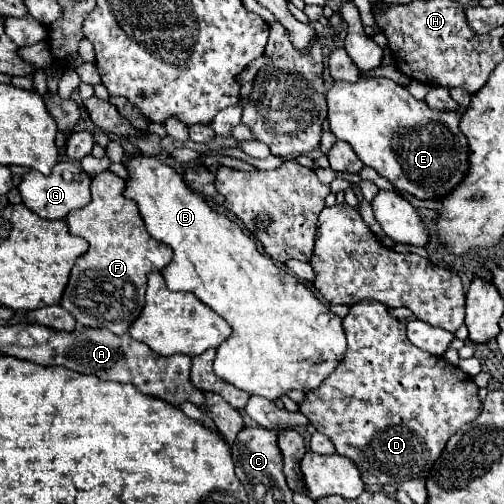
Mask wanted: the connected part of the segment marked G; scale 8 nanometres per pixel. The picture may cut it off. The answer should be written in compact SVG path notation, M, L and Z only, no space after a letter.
M60 161L54 165L50 175L28 171L18 185L22 203L42 219L64 219L70 211L84 207L90 201L90 177L82 171L76 161Z

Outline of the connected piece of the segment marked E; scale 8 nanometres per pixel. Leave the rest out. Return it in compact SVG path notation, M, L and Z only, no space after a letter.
M360 77L356 83L334 81L326 93L328 123L336 139L350 143L366 167L386 177L396 191L418 199L442 199L466 177L468 141L460 131L462 111L440 113L414 99L406 87L386 77Z

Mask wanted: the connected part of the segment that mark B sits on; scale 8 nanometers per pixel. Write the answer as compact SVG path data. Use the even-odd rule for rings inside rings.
M134 151L126 163L128 179L124 187L126 199L136 201L146 231L156 239L172 247L174 257L162 269L166 287L172 291L194 293L204 305L226 319L232 327L232 335L222 341L214 359L214 373L230 381L234 387L248 391L250 395L262 395L276 401L290 389L312 391L316 389L338 365L346 351L346 335L342 319L334 315L298 277L280 269L270 257L258 251L256 243L240 229L240 225L226 215L214 211L208 201L194 193L172 167L154 157L146 157Z

